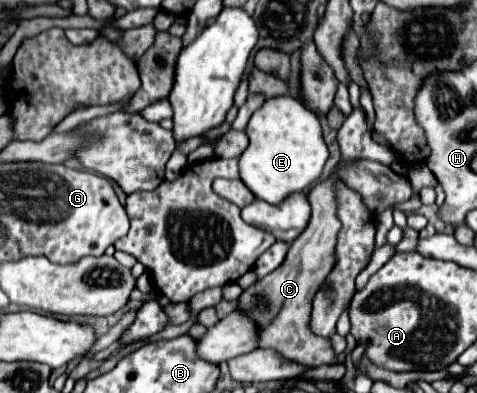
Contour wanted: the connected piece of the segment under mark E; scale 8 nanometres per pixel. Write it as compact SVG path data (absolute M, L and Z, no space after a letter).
M286 94L286 96L280 96L280 98L266 100L252 114L252 118L246 126L246 134L250 138L250 144L240 156L240 180L248 186L248 190L252 190L252 194L256 198L276 206L282 200L286 200L290 194L304 192L306 188L310 188L312 184L318 182L318 178L322 174L322 168L328 160L328 146L322 138L322 126L320 126L318 116L314 112L310 112L304 104L300 104L296 98Z

